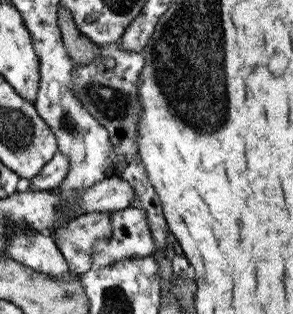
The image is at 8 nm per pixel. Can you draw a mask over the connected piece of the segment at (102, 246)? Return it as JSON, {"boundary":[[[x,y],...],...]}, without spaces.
{"boundary":[[[142,208],[111,211],[111,229],[113,236],[109,240],[97,240],[93,244],[91,269],[105,268],[120,260],[147,257],[157,248]]]}

